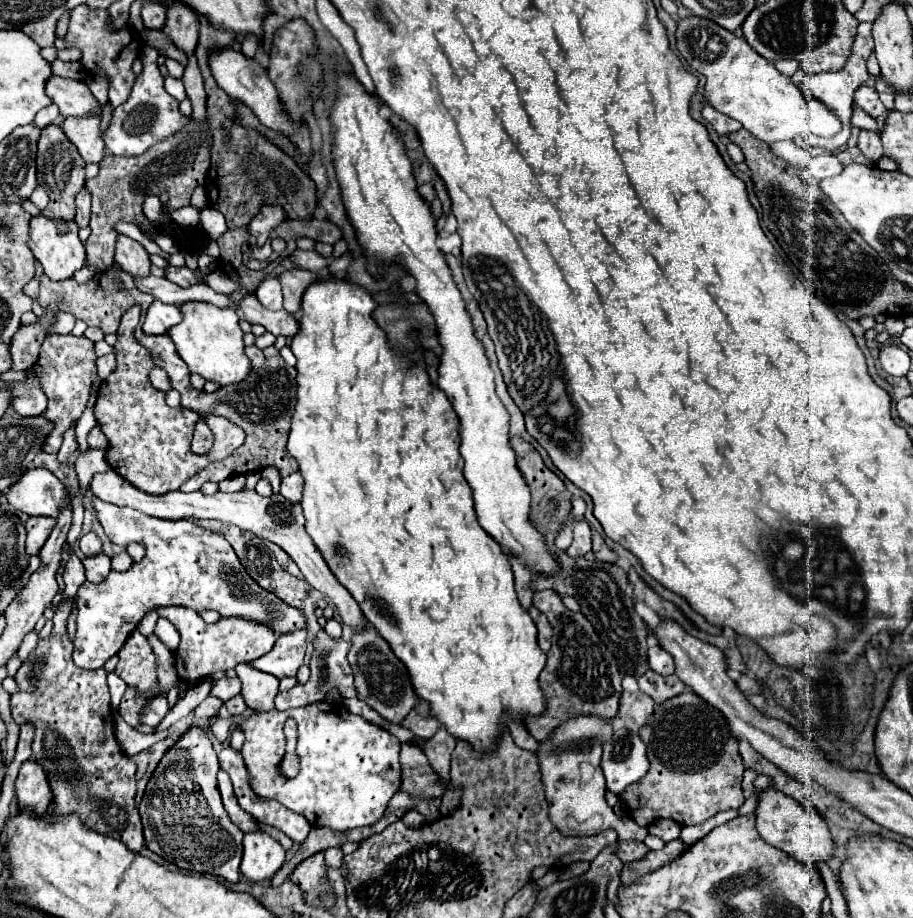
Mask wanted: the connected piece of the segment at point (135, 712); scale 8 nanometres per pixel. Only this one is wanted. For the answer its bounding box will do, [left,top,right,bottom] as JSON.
[117,688,147,726]

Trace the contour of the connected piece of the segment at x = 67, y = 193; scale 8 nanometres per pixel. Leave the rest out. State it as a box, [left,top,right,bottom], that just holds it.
[37,124,85,220]

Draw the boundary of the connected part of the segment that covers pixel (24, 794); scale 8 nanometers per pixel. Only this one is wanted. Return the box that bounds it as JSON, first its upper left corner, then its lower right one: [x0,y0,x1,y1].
[15,760,51,818]

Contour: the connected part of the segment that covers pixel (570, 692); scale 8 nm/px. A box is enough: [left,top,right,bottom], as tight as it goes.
[523,590,621,740]

